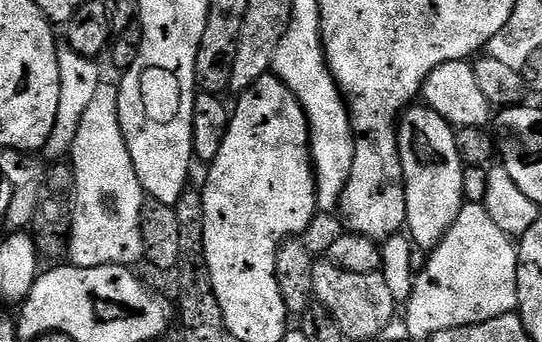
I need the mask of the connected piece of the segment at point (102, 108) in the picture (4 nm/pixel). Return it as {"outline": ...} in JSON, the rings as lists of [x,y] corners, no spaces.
{"outline":[[[100,82],[96,95],[85,108],[81,117],[81,126],[71,146],[69,156],[71,170],[75,173],[75,190],[73,192],[73,210],[71,213],[71,241],[67,244],[67,255],[76,267],[100,267],[101,265],[135,265],[138,259],[144,258],[141,241],[141,209],[145,192],[133,169],[133,157],[125,145],[121,133],[119,116],[119,89],[114,82]]]}

